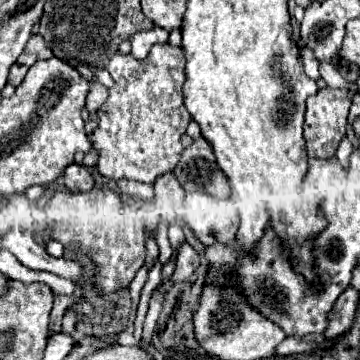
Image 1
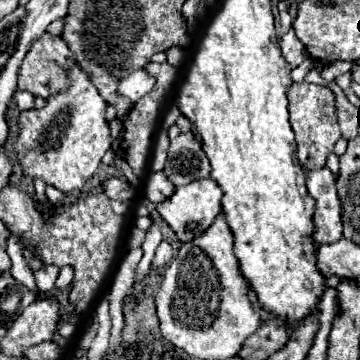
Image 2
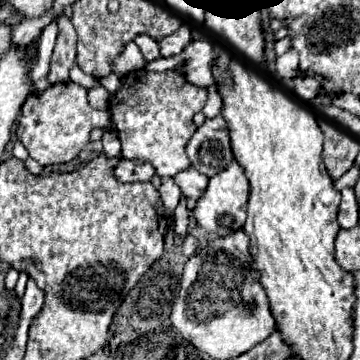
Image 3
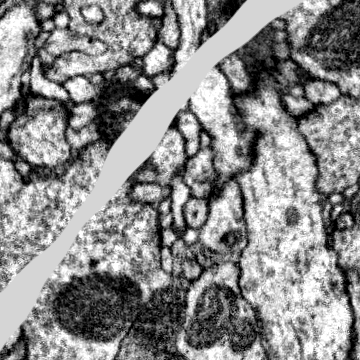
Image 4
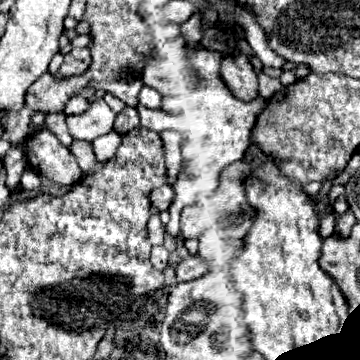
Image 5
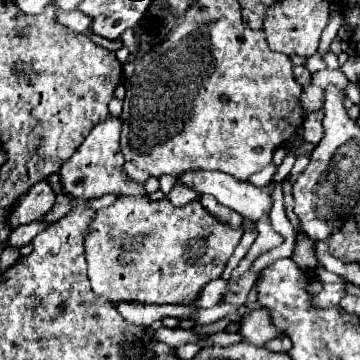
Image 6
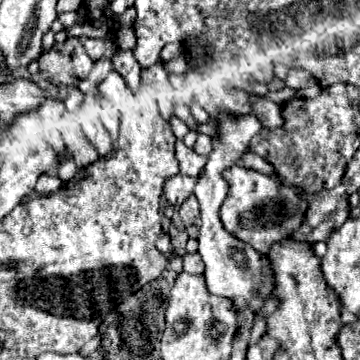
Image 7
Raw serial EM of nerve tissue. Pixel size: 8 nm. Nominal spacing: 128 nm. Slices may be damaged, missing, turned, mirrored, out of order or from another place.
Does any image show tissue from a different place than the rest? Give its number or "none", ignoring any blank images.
6

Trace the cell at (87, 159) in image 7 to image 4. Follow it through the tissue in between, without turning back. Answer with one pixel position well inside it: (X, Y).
(81, 115)

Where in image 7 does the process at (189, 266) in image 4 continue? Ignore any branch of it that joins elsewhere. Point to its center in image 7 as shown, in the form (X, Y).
(194, 264)

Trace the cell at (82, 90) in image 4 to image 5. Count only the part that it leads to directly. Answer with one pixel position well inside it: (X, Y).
(76, 105)

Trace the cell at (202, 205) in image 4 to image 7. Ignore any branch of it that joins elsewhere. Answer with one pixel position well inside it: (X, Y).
(190, 211)

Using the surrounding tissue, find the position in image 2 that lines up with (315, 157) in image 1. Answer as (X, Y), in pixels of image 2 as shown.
(303, 147)

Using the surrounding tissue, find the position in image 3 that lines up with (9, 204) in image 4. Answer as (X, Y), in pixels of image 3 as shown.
(18, 198)

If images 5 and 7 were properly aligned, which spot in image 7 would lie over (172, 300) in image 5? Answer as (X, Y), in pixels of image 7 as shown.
(177, 289)

